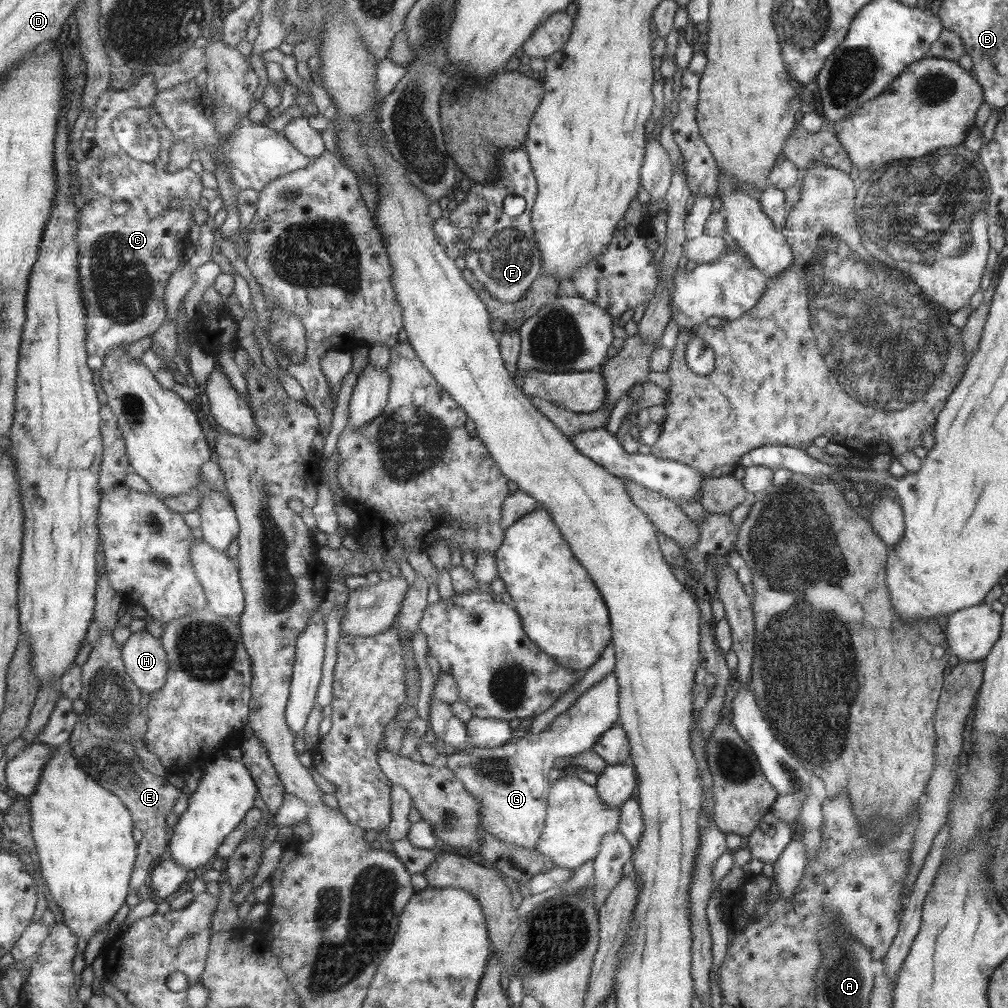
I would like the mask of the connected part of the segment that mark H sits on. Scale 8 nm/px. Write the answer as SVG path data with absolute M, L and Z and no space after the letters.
M146 630L137 631L122 646L122 657L126 672L145 694L157 692L167 684L167 674L169 674L168 651L164 649L162 639L155 638Z

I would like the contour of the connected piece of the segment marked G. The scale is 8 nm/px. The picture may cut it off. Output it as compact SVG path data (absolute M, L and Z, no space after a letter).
M615 672L605 676L577 698L564 714L557 716L539 734L521 733L499 748L471 747L465 750L446 748L446 766L481 801L481 824L485 832L502 841L536 849L548 818L549 795L552 789L551 770L559 758L577 756L594 750L601 736L620 720L619 679Z

